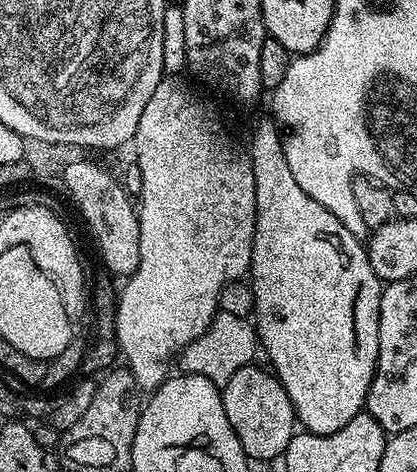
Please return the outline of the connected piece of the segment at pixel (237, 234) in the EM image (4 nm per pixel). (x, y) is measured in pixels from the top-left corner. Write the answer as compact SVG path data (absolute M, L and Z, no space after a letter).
M166 75L155 86L155 94L143 106L143 118L139 118L135 145L137 154L135 161L139 164L142 174L142 192L139 195L139 266L133 271L133 275L124 281L125 289L119 292L115 300L117 310L117 346L129 373L135 378L138 389L152 390L158 388L170 375L169 363L174 363L175 357L185 349L193 340L199 338L211 326L213 317L219 311L221 292L225 285L233 280L240 280L249 271L251 254L253 253L253 239L255 238L255 222L257 221L257 207L255 206L255 174L253 173L253 161L249 159L246 149L241 148L233 141L231 133L225 129L221 116L205 100L200 100L187 85L176 75Z

